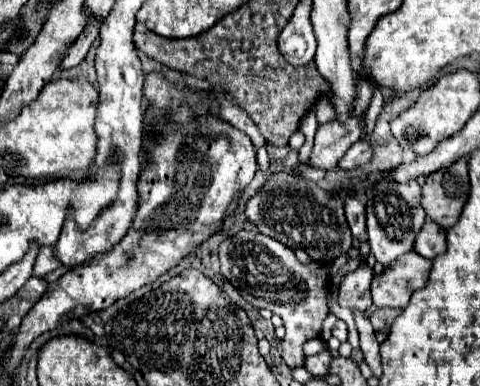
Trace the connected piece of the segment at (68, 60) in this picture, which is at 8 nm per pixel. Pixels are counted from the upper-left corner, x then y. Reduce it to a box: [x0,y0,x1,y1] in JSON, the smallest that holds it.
[60,19,102,71]

